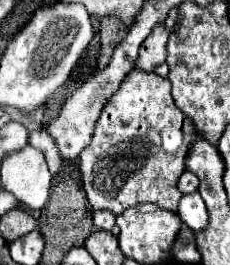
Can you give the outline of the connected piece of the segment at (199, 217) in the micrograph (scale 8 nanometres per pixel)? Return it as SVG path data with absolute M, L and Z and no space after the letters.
M197 191L183 195L177 213L183 219L183 223L187 223L193 231L203 231L209 225L207 207L205 207L205 203Z

